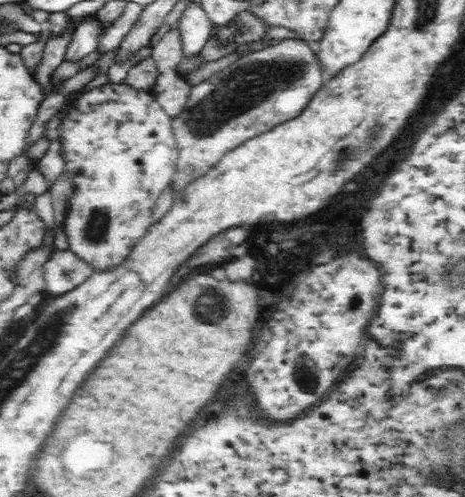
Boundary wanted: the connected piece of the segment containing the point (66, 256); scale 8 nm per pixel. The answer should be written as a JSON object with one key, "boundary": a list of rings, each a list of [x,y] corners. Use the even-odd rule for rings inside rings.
{"boundary":[[[71,250],[57,252],[51,260],[47,260],[44,268],[48,292],[54,296],[77,289],[94,272]]]}

